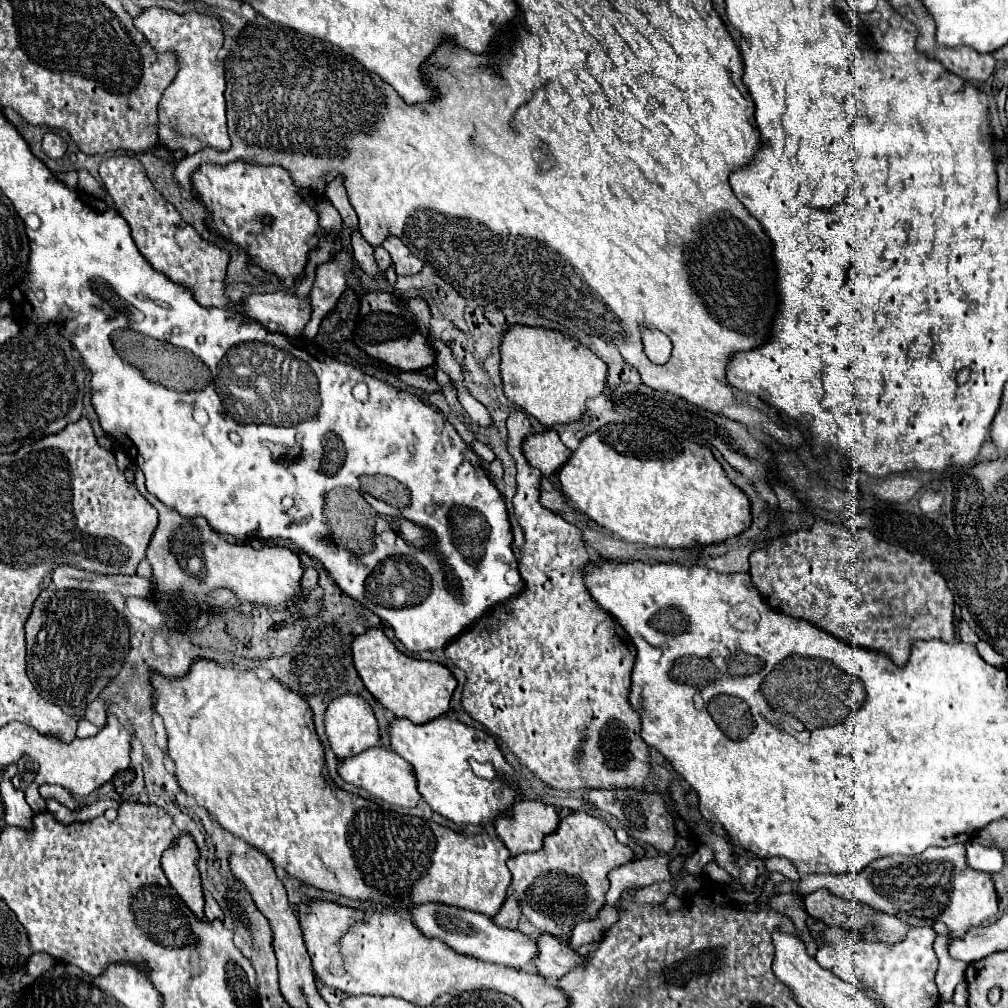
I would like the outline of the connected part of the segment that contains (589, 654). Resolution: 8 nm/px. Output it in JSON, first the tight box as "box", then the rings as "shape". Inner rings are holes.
{"box":[446,412,654,790],"shape":[[[510,412],[508,450],[518,466],[518,492],[512,502],[526,536],[520,560],[524,590],[482,616],[468,632],[446,646],[446,656],[468,676],[462,692],[462,706],[548,786],[562,790],[576,790],[582,786],[608,790],[632,786],[638,790],[652,790],[654,784],[648,780],[648,744],[640,736],[640,714],[632,708],[628,698],[636,648],[626,630],[596,604],[584,584],[582,570],[596,560],[596,556],[590,556],[582,530],[540,504],[542,474],[526,462],[520,448],[526,434],[532,434],[530,430],[532,426],[524,412]]]}

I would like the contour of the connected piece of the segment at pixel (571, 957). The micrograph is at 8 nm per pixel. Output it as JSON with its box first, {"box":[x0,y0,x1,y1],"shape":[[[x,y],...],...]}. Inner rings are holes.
{"box":[534,934,584,980],"shape":[[[550,934],[538,936],[538,948],[540,954],[534,960],[534,964],[538,972],[548,980],[558,980],[560,976],[564,976],[566,972],[584,962],[584,958],[578,956],[564,940],[554,938]]]}

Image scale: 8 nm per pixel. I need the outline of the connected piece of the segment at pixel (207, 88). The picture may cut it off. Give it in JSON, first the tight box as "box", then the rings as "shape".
{"box":[134,6,230,154],"shape":[[[152,6],[134,18],[134,26],[146,36],[156,52],[172,52],[178,56],[178,76],[162,92],[158,102],[160,142],[172,150],[184,148],[188,154],[196,154],[204,148],[230,148],[224,114],[224,64],[218,58],[224,42],[220,20],[196,12],[176,14],[172,10]]]}

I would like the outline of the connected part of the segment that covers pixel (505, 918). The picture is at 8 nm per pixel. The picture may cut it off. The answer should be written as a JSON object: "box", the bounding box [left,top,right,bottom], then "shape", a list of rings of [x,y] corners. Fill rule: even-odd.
{"box":[494,894,522,928],"shape":[[[510,894],[502,906],[502,910],[494,916],[494,922],[502,928],[516,928],[518,920],[520,920],[522,912],[520,912],[520,900],[516,894]]]}

